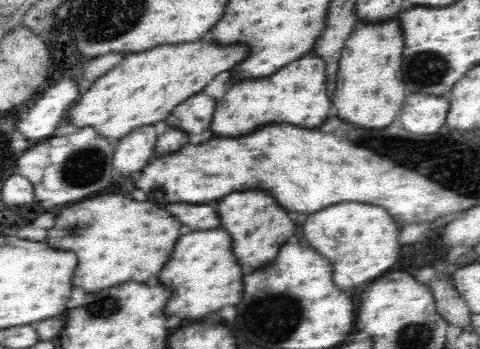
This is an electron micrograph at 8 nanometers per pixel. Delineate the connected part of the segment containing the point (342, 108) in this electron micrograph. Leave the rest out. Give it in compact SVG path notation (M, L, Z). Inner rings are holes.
M397 18L377 24L357 21L341 52L339 82L337 90L333 92L333 104L339 118L363 128L385 128L399 116L399 110L406 98L401 71L403 48L405 38Z

